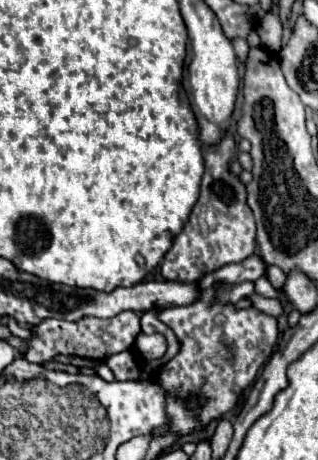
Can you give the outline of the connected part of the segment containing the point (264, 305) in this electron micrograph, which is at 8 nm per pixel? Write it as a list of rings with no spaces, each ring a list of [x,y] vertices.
[[[251,294],[251,296],[247,296],[247,300],[257,308],[257,310],[261,310],[261,312],[265,312],[265,314],[269,314],[269,316],[279,316],[281,312],[283,312],[283,308],[281,308],[281,302],[277,300],[277,298],[263,298],[263,296],[259,296],[259,294]]]

